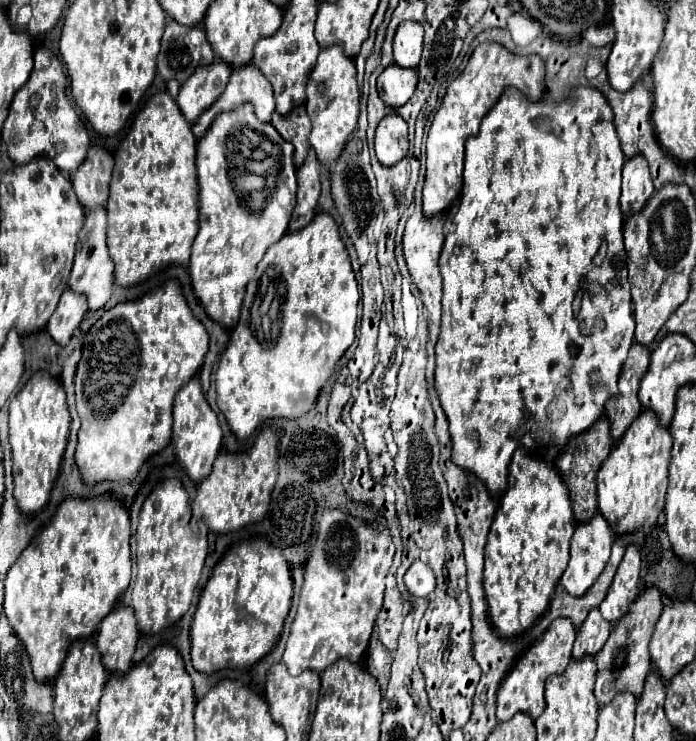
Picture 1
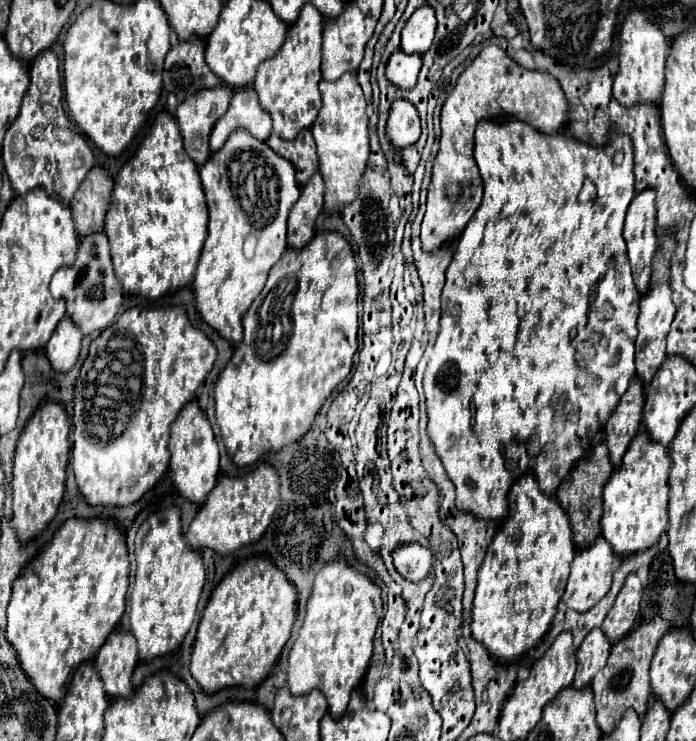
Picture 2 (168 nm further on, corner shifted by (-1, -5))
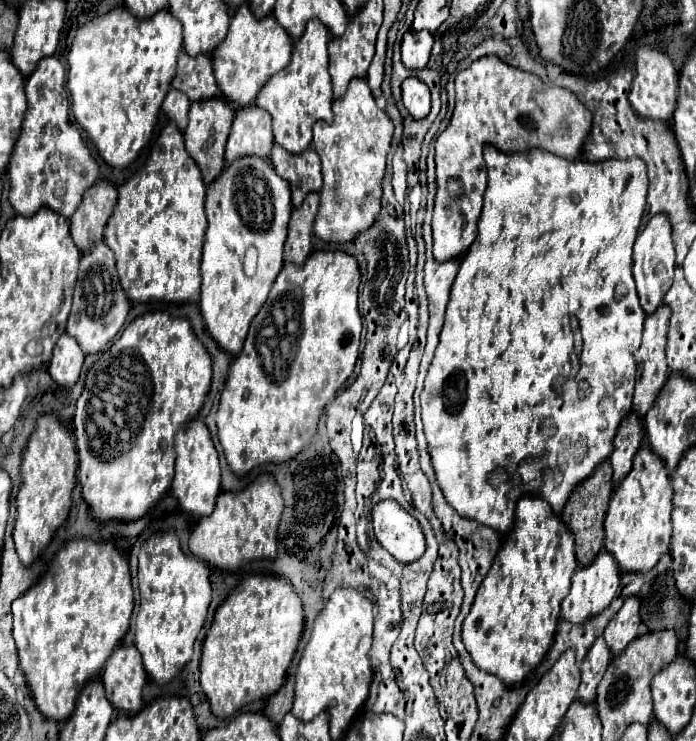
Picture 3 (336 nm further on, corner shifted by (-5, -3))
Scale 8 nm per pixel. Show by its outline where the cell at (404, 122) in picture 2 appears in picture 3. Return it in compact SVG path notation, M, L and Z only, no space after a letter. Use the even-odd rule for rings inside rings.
M406 78L402 82L402 102L414 120L422 120L430 112L430 90L418 78Z

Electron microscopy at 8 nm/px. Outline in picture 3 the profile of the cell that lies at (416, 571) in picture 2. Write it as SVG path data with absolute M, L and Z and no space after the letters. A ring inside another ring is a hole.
M384 500L372 510L378 542L402 564L412 564L426 552L426 538L420 524L394 500Z

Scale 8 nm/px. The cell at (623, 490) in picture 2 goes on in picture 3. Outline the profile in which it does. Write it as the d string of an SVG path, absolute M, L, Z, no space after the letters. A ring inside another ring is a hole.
M642 446L630 474L614 488L606 512L606 542L604 548L620 564L622 572L648 572L670 546L670 514L672 514L672 484L662 458L656 458L648 446Z

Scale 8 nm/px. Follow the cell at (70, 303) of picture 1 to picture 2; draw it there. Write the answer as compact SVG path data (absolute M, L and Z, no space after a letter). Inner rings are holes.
M62 320L46 346L46 356L56 372L68 372L80 354L82 332L72 328L72 320Z

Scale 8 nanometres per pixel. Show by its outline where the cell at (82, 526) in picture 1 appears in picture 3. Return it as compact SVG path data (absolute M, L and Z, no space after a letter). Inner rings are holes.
M90 538L68 540L64 550L54 556L40 582L36 582L28 594L22 594L12 602L12 636L18 648L20 666L26 674L36 706L46 718L64 720L72 714L82 686L102 672L112 648L124 638L132 610L134 592L128 562L112 542L94 542Z

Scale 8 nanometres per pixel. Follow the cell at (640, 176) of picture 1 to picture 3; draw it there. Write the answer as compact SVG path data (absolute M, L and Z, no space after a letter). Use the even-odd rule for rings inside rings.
M654 214L648 220L648 224L636 236L632 254L634 254L634 280L636 280L640 304L646 314L652 314L662 304L664 294L672 286L672 276L674 276L674 246L672 246L670 222L666 214Z

